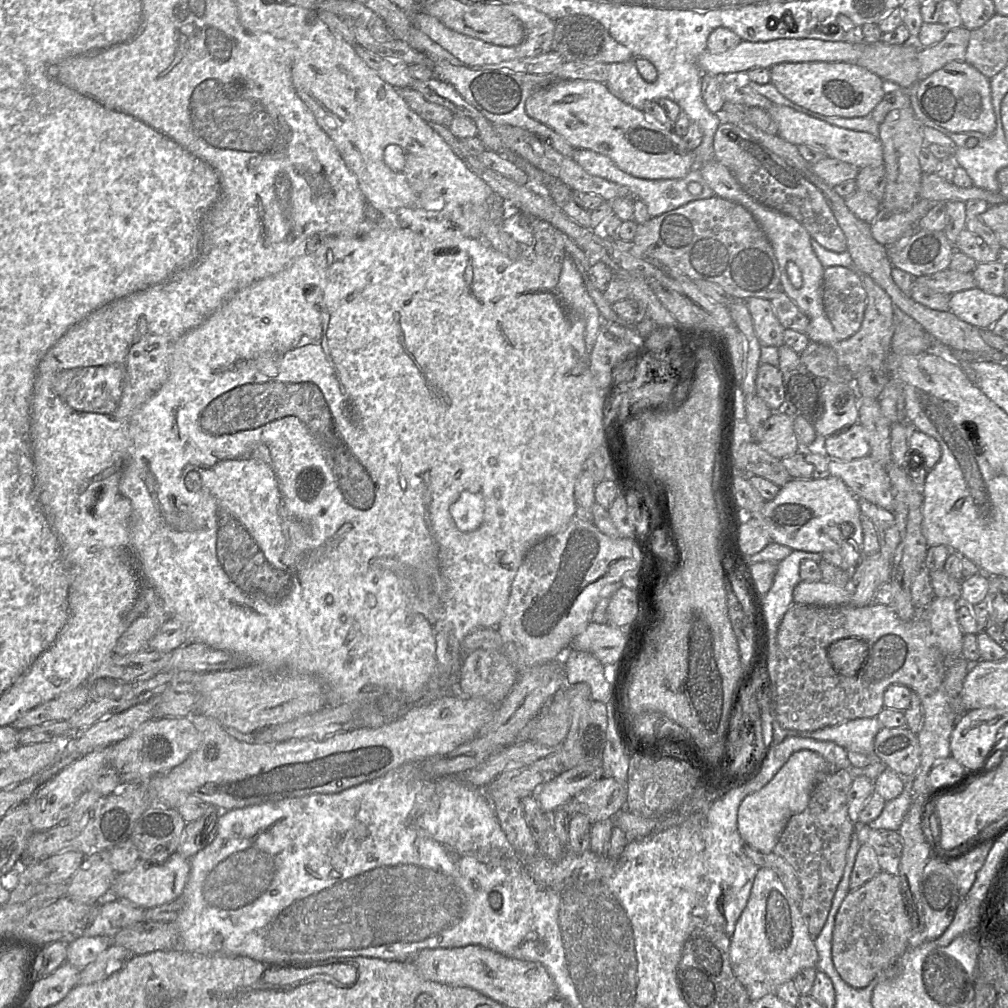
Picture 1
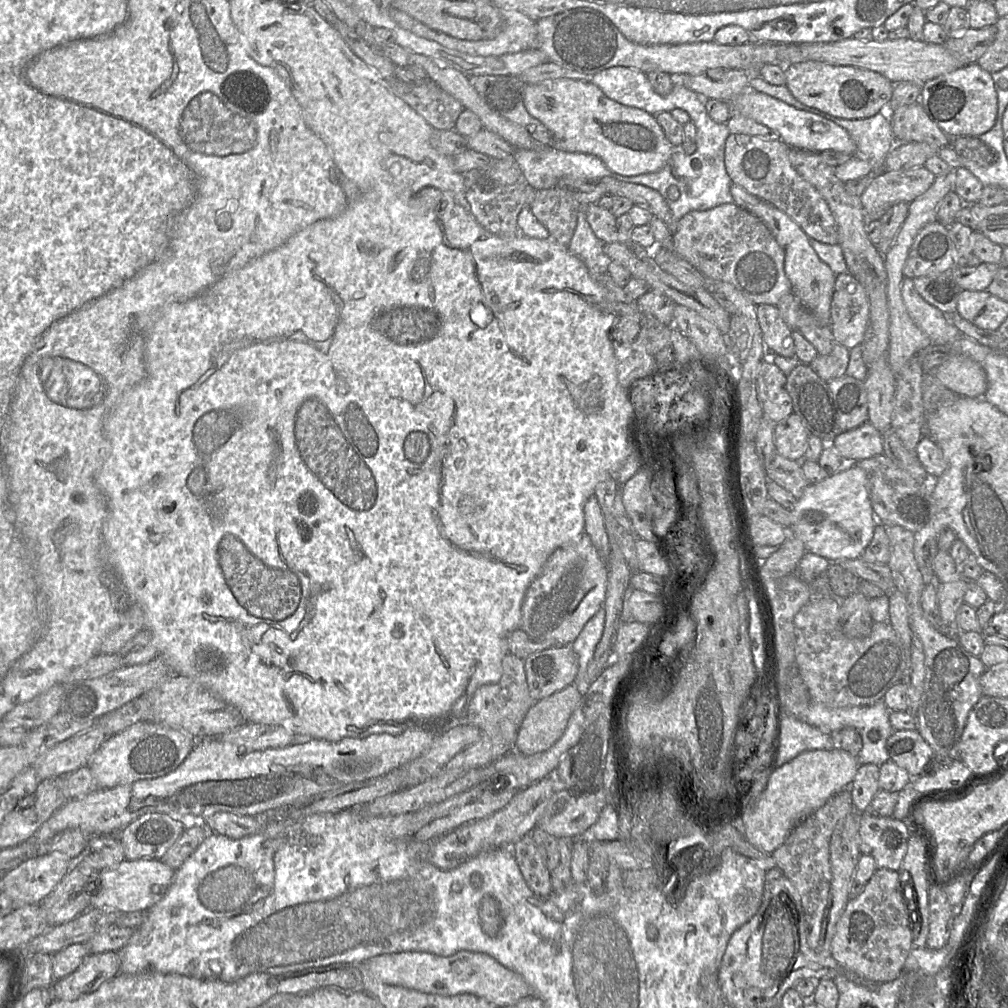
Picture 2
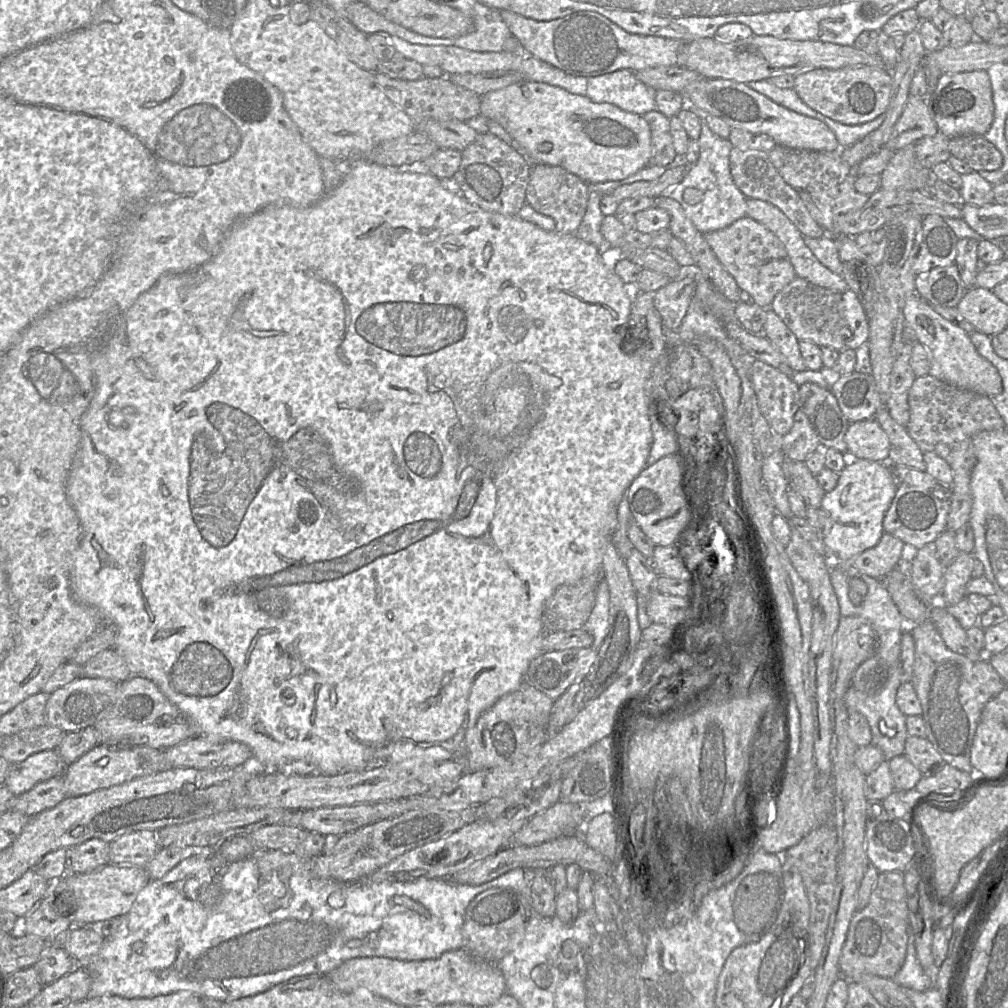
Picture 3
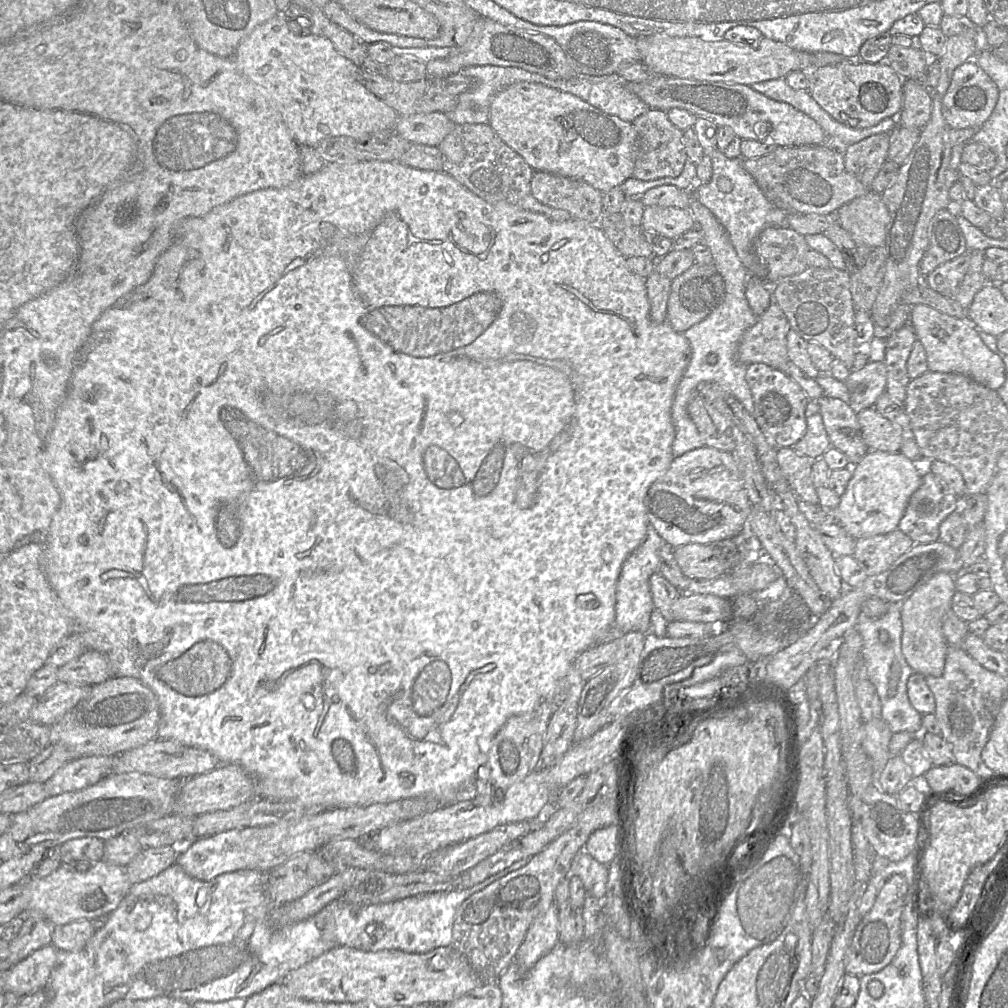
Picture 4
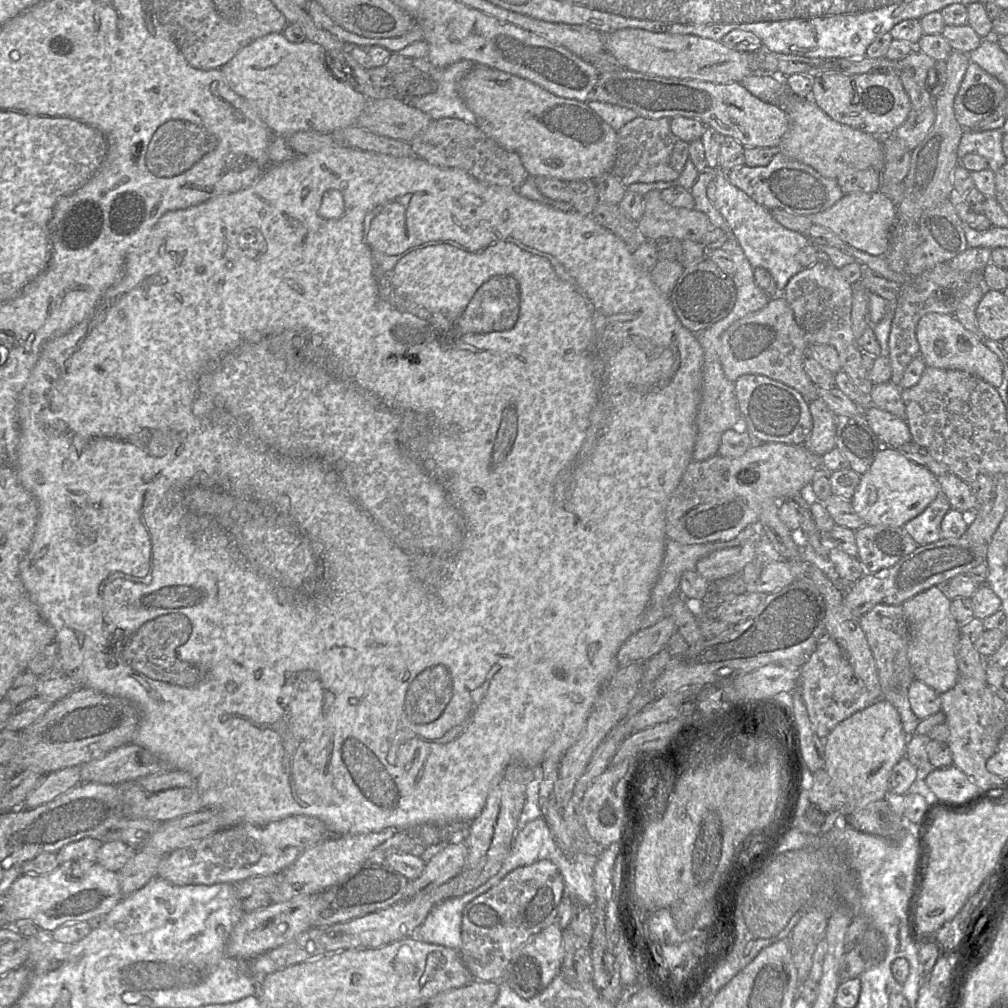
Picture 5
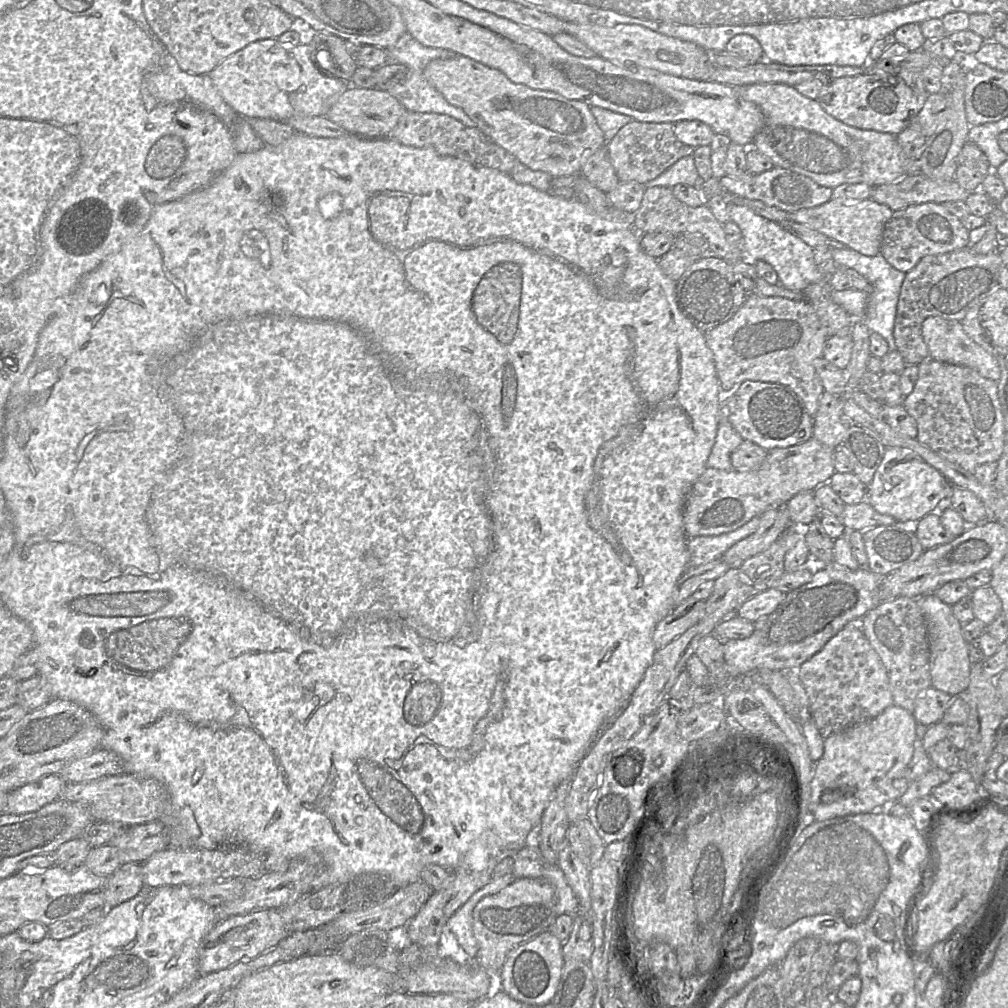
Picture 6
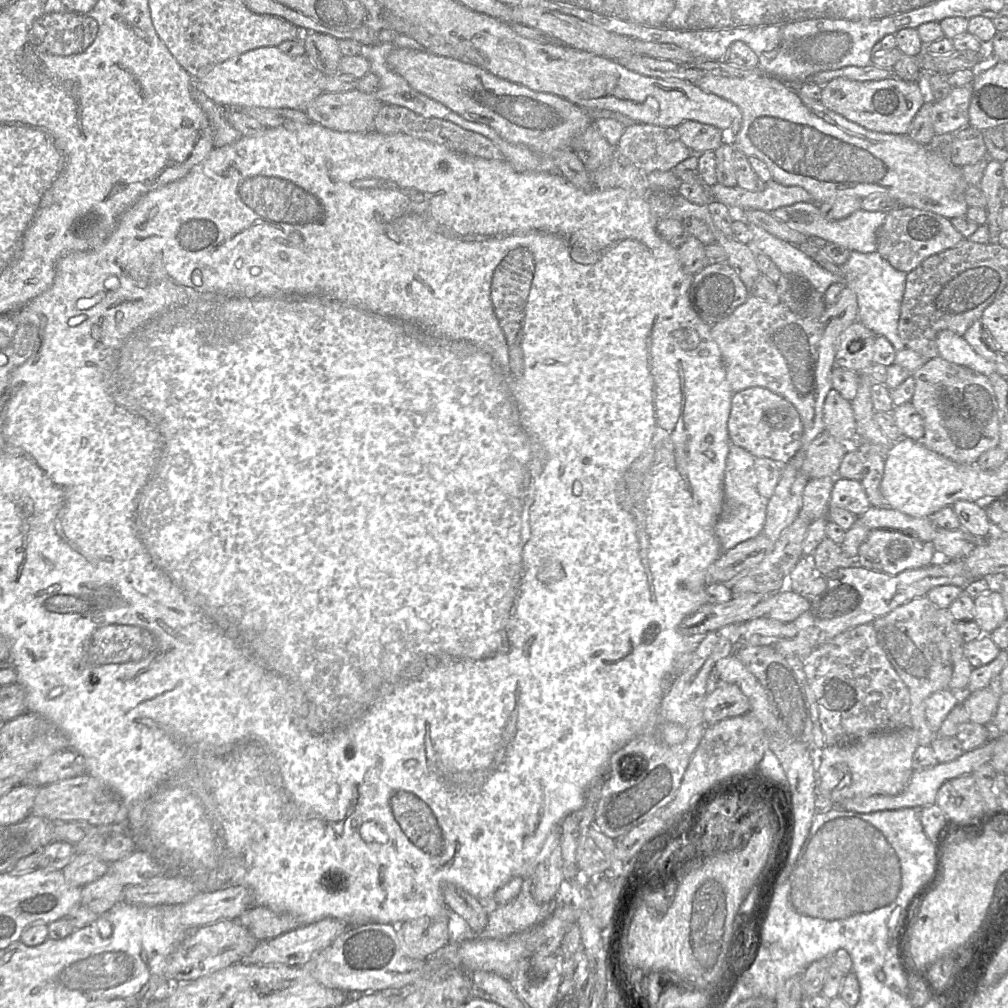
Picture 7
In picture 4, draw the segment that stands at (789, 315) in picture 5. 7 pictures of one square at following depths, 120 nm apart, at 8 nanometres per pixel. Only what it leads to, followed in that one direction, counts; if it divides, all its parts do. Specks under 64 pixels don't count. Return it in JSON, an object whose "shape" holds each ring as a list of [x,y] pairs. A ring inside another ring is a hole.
{"shape":[[[773,301],[757,322],[743,334],[738,347],[739,361],[745,365],[764,363],[783,371],[784,365],[789,361],[786,337],[790,330],[791,327],[786,315],[781,307]]]}

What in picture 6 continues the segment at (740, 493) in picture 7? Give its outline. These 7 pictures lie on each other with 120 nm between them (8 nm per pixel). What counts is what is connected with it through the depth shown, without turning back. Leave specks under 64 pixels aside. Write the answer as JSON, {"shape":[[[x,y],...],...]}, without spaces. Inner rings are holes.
{"shape":[[[723,412],[718,424],[714,445],[706,461],[706,466],[720,470],[733,469],[731,454],[742,441],[742,437],[733,428],[728,419],[724,417]],[[760,516],[753,517],[740,528],[716,535],[688,538],[689,567],[696,567],[720,558],[737,542],[753,534],[760,522]]]}

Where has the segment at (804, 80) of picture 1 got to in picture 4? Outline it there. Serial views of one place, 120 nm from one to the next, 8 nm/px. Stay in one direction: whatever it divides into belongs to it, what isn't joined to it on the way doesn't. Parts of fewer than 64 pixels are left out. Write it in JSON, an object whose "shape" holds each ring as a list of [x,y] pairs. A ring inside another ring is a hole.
{"shape":[[[844,61],[814,68],[809,73],[808,92],[818,105],[839,123],[863,129],[886,118],[897,118],[903,107],[903,82],[886,62]]]}

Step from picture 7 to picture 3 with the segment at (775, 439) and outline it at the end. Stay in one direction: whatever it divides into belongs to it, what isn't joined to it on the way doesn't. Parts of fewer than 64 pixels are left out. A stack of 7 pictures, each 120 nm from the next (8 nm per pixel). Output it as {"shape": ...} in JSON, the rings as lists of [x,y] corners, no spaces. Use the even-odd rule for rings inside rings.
{"shape":[[[759,360],[751,366],[751,381],[761,413],[772,431],[778,437],[784,436],[791,430],[795,413],[800,409],[799,385],[778,369]]]}

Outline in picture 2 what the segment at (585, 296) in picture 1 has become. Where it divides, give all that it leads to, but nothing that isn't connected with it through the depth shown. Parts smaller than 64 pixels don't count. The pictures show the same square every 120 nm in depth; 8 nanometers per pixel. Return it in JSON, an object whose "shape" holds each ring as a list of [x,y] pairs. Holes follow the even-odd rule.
{"shape":[[[580,207],[580,210],[578,212],[578,218],[577,218],[577,225],[575,228],[575,231],[573,233],[573,236],[570,240],[570,243],[568,245],[568,250],[577,256],[588,268],[590,275],[597,281],[598,277],[600,275],[603,275],[605,273],[599,272],[598,267],[598,258],[601,254],[603,254],[603,243],[601,240],[599,240],[594,232],[592,231],[589,223],[587,222],[586,213],[585,210],[582,207]]]}

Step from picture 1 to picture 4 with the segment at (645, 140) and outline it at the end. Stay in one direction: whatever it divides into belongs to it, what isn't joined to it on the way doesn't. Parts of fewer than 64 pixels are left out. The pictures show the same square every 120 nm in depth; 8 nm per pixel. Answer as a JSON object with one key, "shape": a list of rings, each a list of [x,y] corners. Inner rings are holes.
{"shape":[[[539,83],[513,84],[496,94],[491,101],[488,124],[534,171],[579,179],[602,193],[632,177],[637,158],[637,133],[632,123],[607,114],[571,93]]]}

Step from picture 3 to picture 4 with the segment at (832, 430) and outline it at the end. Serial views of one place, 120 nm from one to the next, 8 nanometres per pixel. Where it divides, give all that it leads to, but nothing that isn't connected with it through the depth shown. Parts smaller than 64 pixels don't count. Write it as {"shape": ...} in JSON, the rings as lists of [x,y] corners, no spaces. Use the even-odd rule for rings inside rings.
{"shape":[[[823,396],[812,401],[817,401],[820,406],[823,423],[831,446],[840,450],[848,457],[850,466],[858,464],[870,451],[870,448],[863,438],[857,413],[846,402],[837,398]]]}

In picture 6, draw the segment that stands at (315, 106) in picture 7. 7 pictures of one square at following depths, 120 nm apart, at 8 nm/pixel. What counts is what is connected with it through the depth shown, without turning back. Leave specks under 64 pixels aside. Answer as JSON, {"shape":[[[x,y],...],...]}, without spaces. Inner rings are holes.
{"shape":[[[349,86],[324,116],[349,133],[368,138],[384,138],[397,125],[405,111],[406,108],[387,91],[376,87],[367,89]]]}

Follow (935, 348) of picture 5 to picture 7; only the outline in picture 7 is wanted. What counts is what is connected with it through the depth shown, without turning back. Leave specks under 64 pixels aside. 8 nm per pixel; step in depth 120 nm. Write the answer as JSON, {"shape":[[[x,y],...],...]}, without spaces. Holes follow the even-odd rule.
{"shape":[[[942,330],[936,336],[939,357],[957,365],[968,367],[986,376],[995,372],[994,364],[977,354],[963,336]]]}

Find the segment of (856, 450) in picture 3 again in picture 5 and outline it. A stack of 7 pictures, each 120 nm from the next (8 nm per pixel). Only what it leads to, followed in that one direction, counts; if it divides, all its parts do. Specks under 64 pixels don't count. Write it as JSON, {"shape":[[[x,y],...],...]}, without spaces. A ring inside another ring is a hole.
{"shape":[[[872,405],[863,408],[863,413],[883,446],[899,448],[912,441],[906,421]]]}

